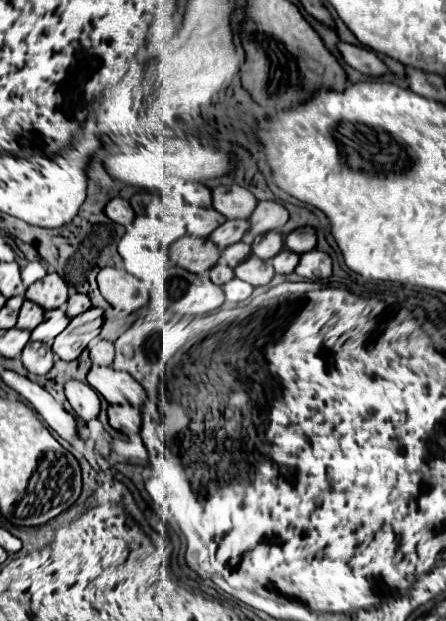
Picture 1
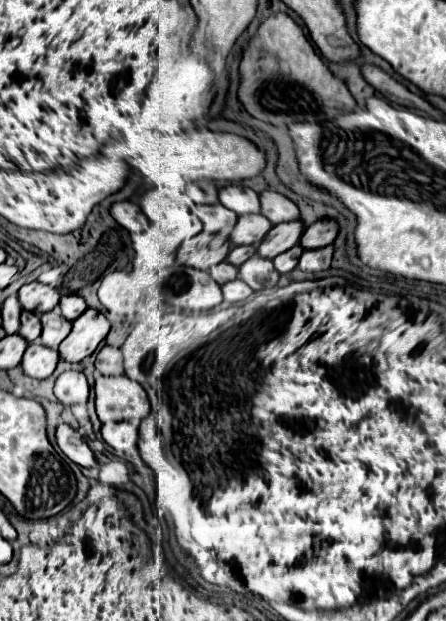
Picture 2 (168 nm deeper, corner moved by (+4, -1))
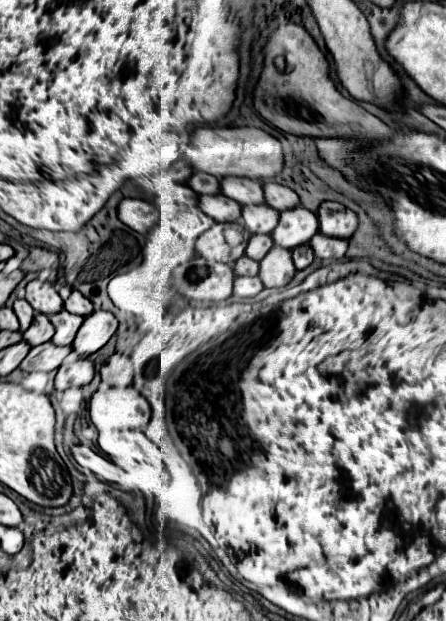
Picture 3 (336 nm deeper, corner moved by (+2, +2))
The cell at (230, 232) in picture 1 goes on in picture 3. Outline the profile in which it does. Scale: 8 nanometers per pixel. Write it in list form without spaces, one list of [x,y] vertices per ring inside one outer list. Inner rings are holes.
[[[246,205],[246,207],[242,207],[242,223],[252,235],[272,233],[276,223],[278,223],[278,217],[280,217],[280,213],[268,205]]]

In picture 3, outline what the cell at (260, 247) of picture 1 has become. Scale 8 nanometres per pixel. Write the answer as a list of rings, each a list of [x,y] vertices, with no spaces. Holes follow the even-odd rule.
[[[292,207],[290,211],[280,213],[278,227],[272,231],[272,239],[276,245],[284,249],[296,249],[302,243],[308,243],[312,235],[318,231],[316,213],[306,207]]]

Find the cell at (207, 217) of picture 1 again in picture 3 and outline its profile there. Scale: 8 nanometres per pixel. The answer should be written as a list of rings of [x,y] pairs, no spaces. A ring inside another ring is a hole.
[[[222,193],[202,195],[200,197],[200,209],[218,223],[234,223],[240,219],[240,213],[242,213],[240,205]]]

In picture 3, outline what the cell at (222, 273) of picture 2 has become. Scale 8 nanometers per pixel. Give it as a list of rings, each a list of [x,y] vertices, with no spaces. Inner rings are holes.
[[[240,257],[234,265],[234,273],[236,275],[258,275],[258,261],[250,259],[250,257]]]

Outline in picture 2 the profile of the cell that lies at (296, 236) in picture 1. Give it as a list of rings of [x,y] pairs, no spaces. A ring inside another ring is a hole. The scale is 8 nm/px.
[[[324,218],[324,220],[318,220],[318,222],[314,222],[312,226],[308,226],[308,228],[304,230],[304,234],[300,236],[300,242],[298,242],[298,244],[300,244],[304,250],[324,248],[324,246],[328,246],[328,244],[334,242],[336,234],[338,234],[338,224],[336,224],[334,220]]]

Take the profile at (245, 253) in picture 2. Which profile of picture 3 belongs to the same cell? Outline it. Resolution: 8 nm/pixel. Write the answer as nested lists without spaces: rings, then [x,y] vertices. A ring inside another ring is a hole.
[[[252,235],[250,241],[248,241],[248,247],[246,247],[246,255],[248,255],[250,259],[260,261],[260,259],[266,257],[266,253],[268,253],[272,247],[274,247],[274,241],[272,241],[270,235]]]

